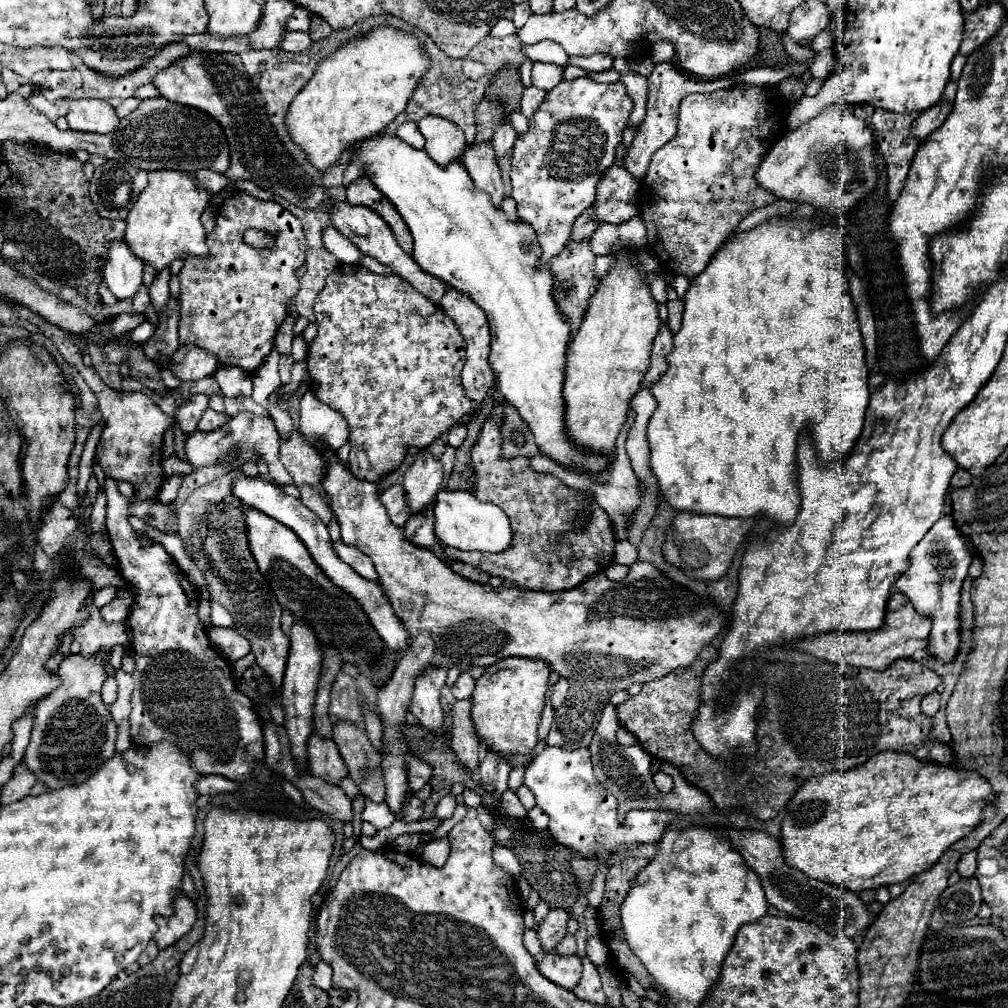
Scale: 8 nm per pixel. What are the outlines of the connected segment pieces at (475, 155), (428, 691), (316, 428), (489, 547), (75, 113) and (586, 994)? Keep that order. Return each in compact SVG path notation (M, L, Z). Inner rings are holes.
M472 143L466 147L464 155L460 157L462 165L470 173L472 181L478 189L486 191L492 199L492 205L500 209L504 191L502 191L502 179L500 179L500 167L496 163L496 155L490 143Z
M434 667L416 679L416 689L410 703L410 713L418 719L420 727L436 735L444 729L444 711L440 707L440 689L446 681L446 669Z
M310 391L300 401L298 431L306 443L322 443L330 449L338 449L348 439L348 425L344 417L320 403Z
M440 489L434 501L434 531L440 543L456 547L460 551L504 551L510 547L512 529L506 513L492 503L476 501L470 491L446 491Z
M76 99L70 101L70 111L66 115L70 129L88 133L112 133L118 127L118 117L114 109L100 99Z
M588 955L582 957L582 967L584 967L582 977L574 989L574 995L584 999L584 1001L592 1001L596 1005L606 1005L606 995L602 991L598 971L596 971L594 963L588 959Z

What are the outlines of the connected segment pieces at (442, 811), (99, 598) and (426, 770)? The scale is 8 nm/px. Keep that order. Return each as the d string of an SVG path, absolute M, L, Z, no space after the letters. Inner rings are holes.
M444 795L440 799L440 803L434 807L434 817L436 819L450 819L452 813L454 813L454 807L456 807L454 795Z
M104 587L104 589L100 589L100 591L94 595L94 603L96 603L98 607L104 607L106 603L110 603L110 601L114 599L114 595L116 595L116 589L114 589L114 587Z
M408 757L408 787L412 793L422 789L428 783L430 775L432 775L432 769L428 763L424 763L416 757Z

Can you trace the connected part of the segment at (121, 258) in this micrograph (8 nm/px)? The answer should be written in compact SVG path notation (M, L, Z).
M112 243L102 277L118 301L132 299L138 293L142 275L144 263L126 247L126 243Z

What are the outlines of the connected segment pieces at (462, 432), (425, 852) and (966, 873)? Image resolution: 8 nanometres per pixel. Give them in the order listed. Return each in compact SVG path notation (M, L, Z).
M454 425L448 433L448 445L452 447L460 447L466 439L466 427L464 425Z
M434 839L434 841L428 841L428 843L420 843L414 851L414 855L426 863L432 863L436 867L442 867L446 857L448 857L448 851L450 851L450 845L448 845L448 839Z
M968 851L964 853L964 857L960 857L958 873L962 877L972 877L976 873L976 851Z

